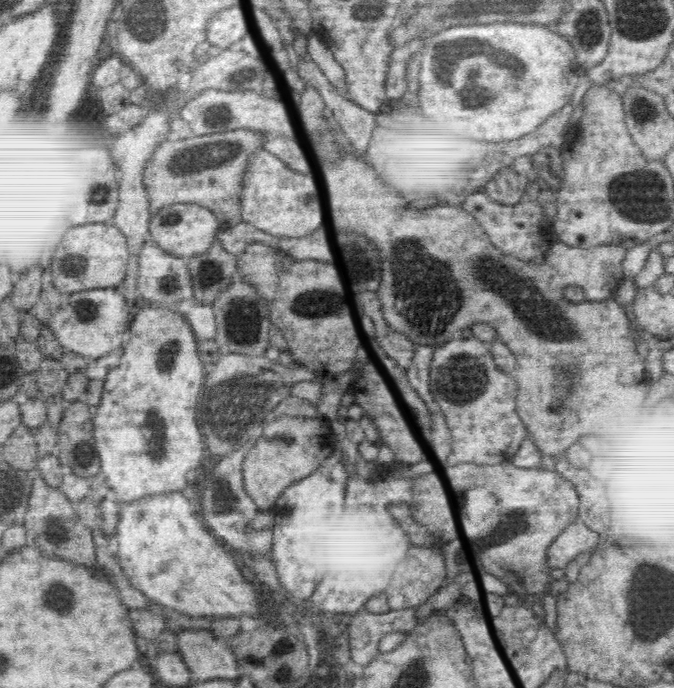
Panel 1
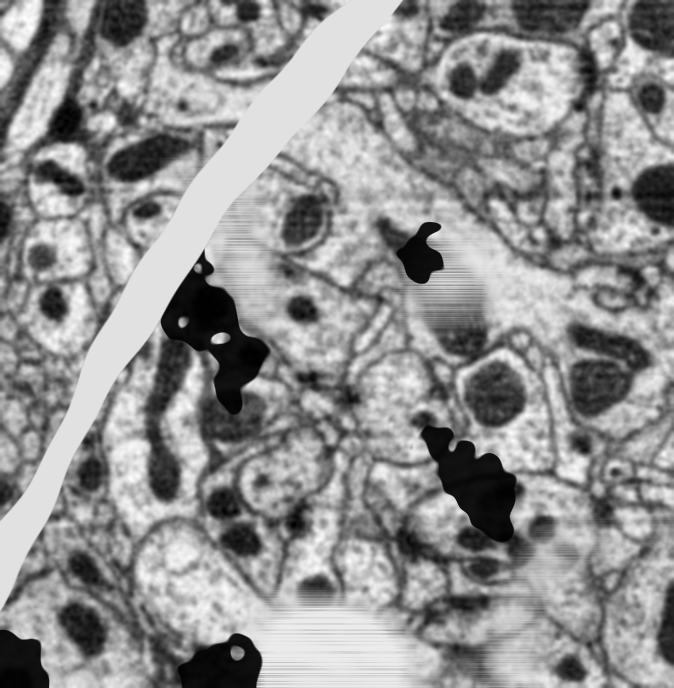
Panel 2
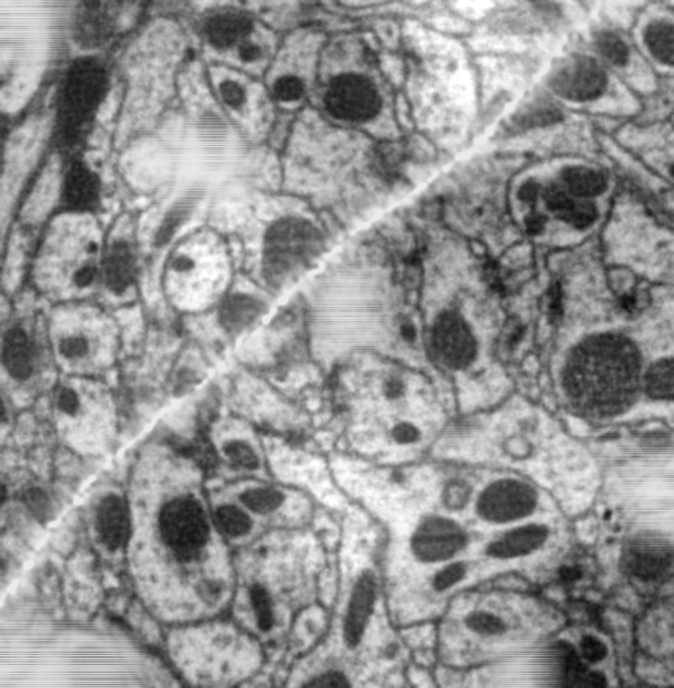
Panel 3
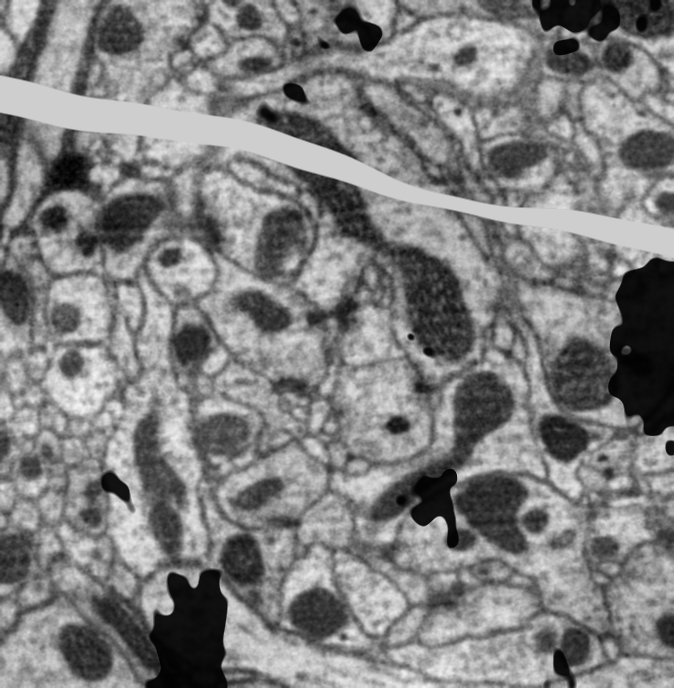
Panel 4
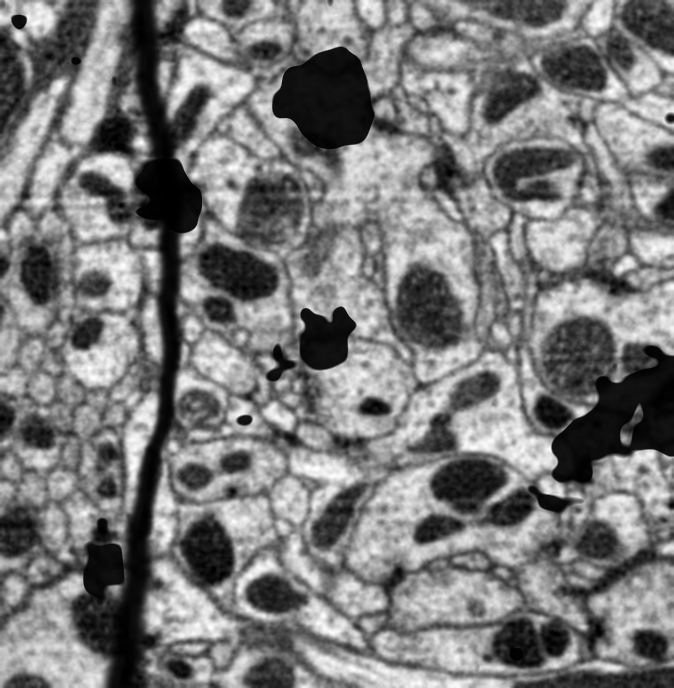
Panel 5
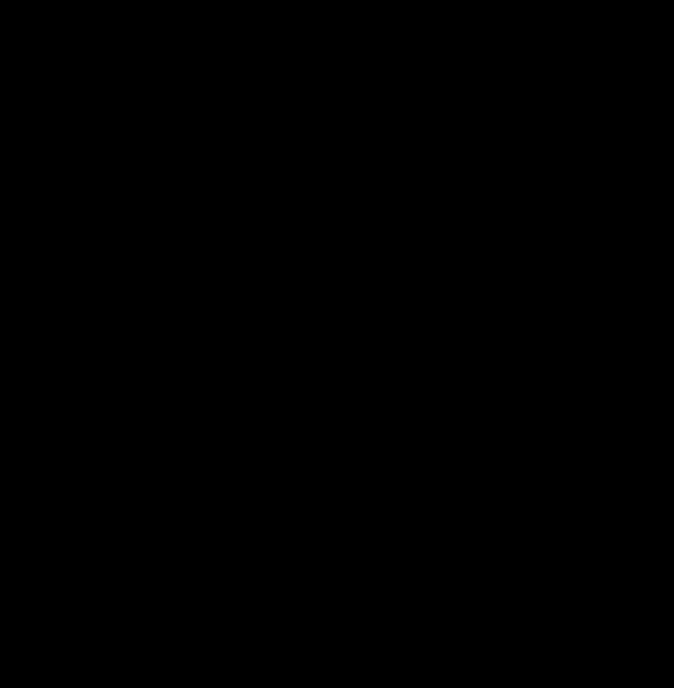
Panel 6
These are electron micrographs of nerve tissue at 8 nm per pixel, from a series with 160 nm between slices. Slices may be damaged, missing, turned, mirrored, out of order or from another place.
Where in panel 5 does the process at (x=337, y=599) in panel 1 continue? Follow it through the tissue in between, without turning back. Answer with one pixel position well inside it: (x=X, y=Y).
(x=350, y=596)

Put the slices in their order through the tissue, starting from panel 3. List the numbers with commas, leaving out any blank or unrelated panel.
3, 5, 4, 2, 1

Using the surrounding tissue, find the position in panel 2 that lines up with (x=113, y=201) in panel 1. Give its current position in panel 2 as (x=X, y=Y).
(x=84, y=191)

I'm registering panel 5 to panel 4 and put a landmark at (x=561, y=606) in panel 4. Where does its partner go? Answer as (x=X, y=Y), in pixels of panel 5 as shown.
(x=536, y=605)

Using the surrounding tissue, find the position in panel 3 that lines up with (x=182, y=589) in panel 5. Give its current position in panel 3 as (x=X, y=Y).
(x=242, y=628)

